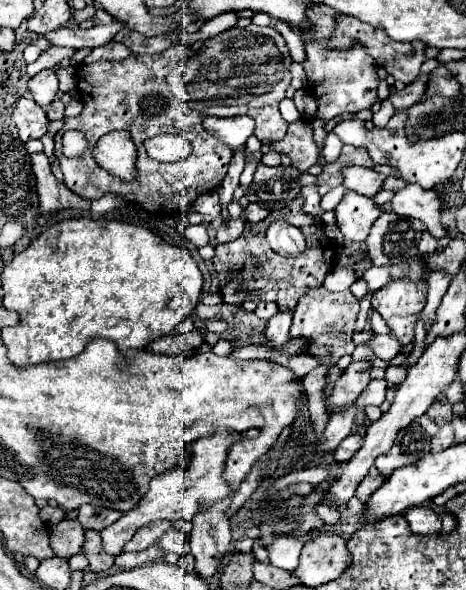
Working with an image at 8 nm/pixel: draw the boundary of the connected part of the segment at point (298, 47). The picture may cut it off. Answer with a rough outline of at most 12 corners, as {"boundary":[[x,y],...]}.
{"boundary":[[274,20],[274,28],[284,36],[292,60],[304,60],[304,42],[286,22]]}

